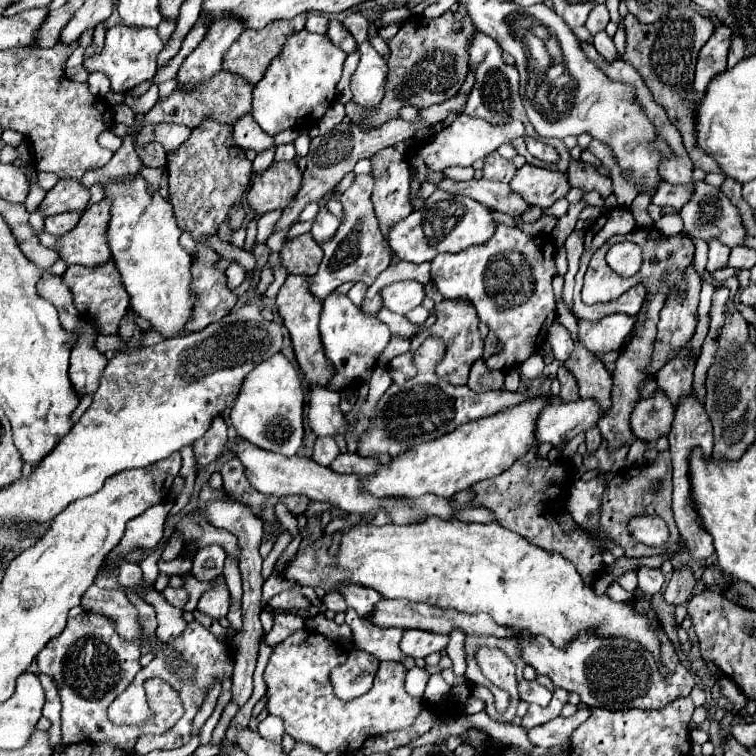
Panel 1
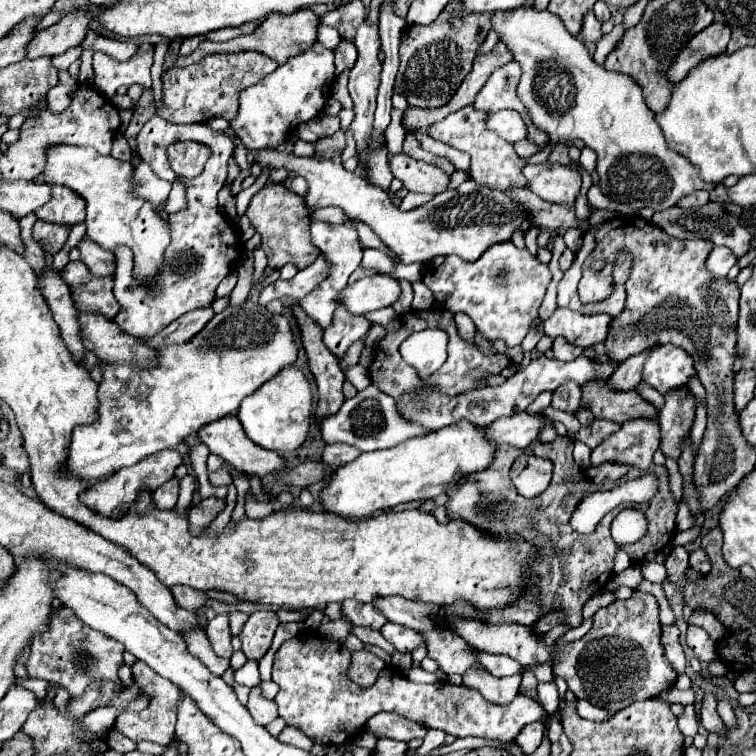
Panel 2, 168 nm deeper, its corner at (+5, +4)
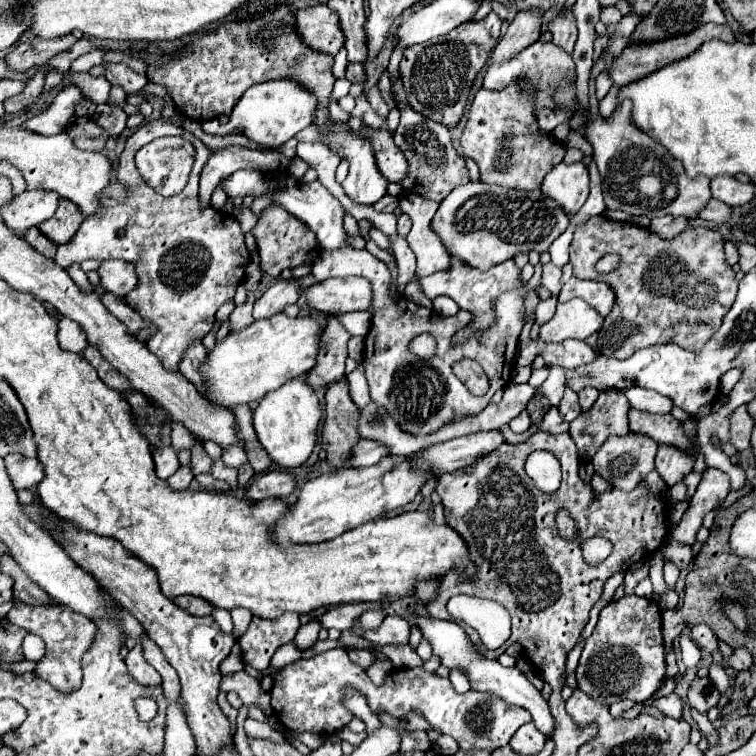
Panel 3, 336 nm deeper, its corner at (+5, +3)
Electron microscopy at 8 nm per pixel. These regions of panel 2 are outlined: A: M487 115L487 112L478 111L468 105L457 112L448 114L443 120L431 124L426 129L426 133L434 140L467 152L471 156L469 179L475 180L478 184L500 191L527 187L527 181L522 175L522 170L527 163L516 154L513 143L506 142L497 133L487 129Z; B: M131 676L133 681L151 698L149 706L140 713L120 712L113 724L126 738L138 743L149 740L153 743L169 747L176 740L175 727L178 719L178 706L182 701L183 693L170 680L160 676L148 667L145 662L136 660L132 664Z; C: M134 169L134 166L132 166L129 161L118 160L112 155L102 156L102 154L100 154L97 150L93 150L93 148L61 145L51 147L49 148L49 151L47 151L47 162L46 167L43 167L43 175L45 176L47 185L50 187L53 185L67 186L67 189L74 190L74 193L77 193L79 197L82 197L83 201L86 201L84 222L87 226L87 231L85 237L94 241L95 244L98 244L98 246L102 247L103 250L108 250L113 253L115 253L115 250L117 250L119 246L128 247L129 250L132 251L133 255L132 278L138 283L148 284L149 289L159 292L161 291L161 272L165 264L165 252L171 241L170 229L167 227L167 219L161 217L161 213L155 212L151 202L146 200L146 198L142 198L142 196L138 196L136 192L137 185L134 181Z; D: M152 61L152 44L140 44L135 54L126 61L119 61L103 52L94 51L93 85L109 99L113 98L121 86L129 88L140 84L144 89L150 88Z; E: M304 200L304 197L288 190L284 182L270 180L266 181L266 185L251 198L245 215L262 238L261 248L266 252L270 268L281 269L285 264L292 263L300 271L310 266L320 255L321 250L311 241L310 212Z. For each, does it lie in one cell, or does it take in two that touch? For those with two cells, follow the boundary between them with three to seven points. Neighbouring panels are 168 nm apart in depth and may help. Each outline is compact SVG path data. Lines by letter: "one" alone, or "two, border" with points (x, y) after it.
A: one
B: one
C: one
D: one
E: one

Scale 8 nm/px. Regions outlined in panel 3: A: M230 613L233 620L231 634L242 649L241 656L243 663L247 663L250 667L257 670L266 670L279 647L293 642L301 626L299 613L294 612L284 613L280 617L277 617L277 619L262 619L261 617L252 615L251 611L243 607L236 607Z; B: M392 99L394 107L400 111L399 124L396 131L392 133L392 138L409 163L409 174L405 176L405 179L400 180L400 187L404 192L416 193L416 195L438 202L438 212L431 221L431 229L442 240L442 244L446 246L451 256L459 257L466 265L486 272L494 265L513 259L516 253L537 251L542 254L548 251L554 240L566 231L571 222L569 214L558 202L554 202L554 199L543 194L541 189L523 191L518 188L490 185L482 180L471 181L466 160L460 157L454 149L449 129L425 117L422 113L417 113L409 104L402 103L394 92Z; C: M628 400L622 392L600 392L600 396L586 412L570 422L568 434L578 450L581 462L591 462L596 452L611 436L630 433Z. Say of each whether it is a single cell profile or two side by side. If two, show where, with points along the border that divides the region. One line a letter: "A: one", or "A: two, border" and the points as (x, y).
A: two, border (254, 616), (246, 630), (236, 639)
B: two, border (470, 181), (456, 186), (438, 203)
C: one

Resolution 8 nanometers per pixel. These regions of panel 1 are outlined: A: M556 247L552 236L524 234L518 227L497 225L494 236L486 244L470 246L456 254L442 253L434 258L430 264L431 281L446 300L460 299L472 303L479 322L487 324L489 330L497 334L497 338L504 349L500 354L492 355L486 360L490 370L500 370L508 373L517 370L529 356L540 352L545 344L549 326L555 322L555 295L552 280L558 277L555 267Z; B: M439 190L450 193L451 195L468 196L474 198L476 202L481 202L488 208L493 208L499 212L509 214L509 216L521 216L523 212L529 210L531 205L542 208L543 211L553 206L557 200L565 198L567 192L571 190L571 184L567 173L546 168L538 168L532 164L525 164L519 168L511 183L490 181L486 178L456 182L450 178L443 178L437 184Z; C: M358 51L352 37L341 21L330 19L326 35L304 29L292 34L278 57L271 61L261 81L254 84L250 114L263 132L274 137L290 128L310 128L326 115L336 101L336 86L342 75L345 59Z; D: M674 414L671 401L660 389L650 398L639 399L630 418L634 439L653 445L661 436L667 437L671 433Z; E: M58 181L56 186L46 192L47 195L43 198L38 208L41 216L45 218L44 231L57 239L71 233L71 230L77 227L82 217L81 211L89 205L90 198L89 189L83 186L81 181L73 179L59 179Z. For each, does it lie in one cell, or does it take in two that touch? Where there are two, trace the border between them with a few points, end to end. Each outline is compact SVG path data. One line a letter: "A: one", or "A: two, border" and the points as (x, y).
A: one
B: two, border (510, 183), (509, 186), (531, 204)
C: two, border (325, 36), (336, 45), (347, 55)
D: one
E: two, border (80, 213), (73, 210), (56, 213), (45, 218)

